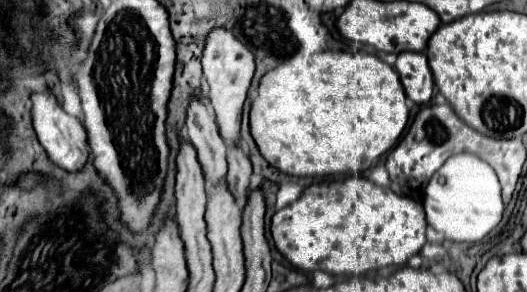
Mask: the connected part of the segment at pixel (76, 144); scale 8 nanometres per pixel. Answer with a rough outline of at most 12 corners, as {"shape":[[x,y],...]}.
{"shape":[[50,87],[34,91],[32,125],[48,157],[82,169],[90,147],[80,121]]}

